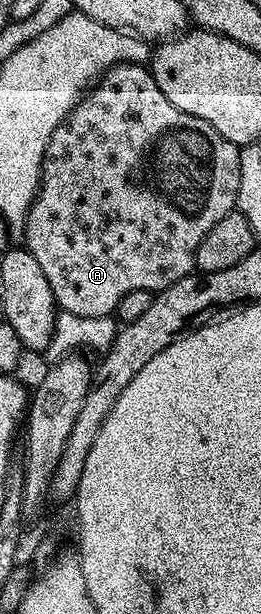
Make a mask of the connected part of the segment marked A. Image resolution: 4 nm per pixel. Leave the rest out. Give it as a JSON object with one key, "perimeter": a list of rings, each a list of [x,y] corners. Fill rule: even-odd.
{"perimeter":[[[119,63],[117,67],[108,68],[100,76],[95,86],[81,98],[80,102],[76,104],[76,108],[58,125],[58,129],[54,129],[54,133],[50,137],[48,148],[44,154],[44,164],[42,165],[42,173],[40,174],[40,192],[36,194],[36,200],[33,201],[30,213],[26,217],[22,228],[22,234],[24,234],[22,243],[32,254],[34,261],[38,261],[39,267],[42,268],[42,273],[46,273],[46,281],[50,281],[50,289],[54,293],[56,306],[60,311],[77,315],[80,318],[106,318],[115,312],[118,301],[122,301],[122,297],[126,297],[126,293],[134,293],[134,289],[142,289],[143,291],[151,291],[153,293],[164,291],[170,285],[174,285],[174,281],[182,281],[182,277],[193,274],[196,266],[196,250],[202,241],[202,237],[206,237],[206,233],[210,233],[210,229],[214,229],[214,225],[218,225],[218,221],[222,221],[222,217],[226,217],[234,210],[239,192],[240,147],[237,144],[226,141],[226,137],[222,137],[222,133],[218,133],[218,129],[214,129],[214,125],[202,121],[202,117],[194,117],[190,113],[182,113],[182,109],[178,109],[178,105],[170,105],[170,101],[166,101],[166,93],[162,93],[162,89],[158,89],[152,72],[147,66],[138,63]]]}

